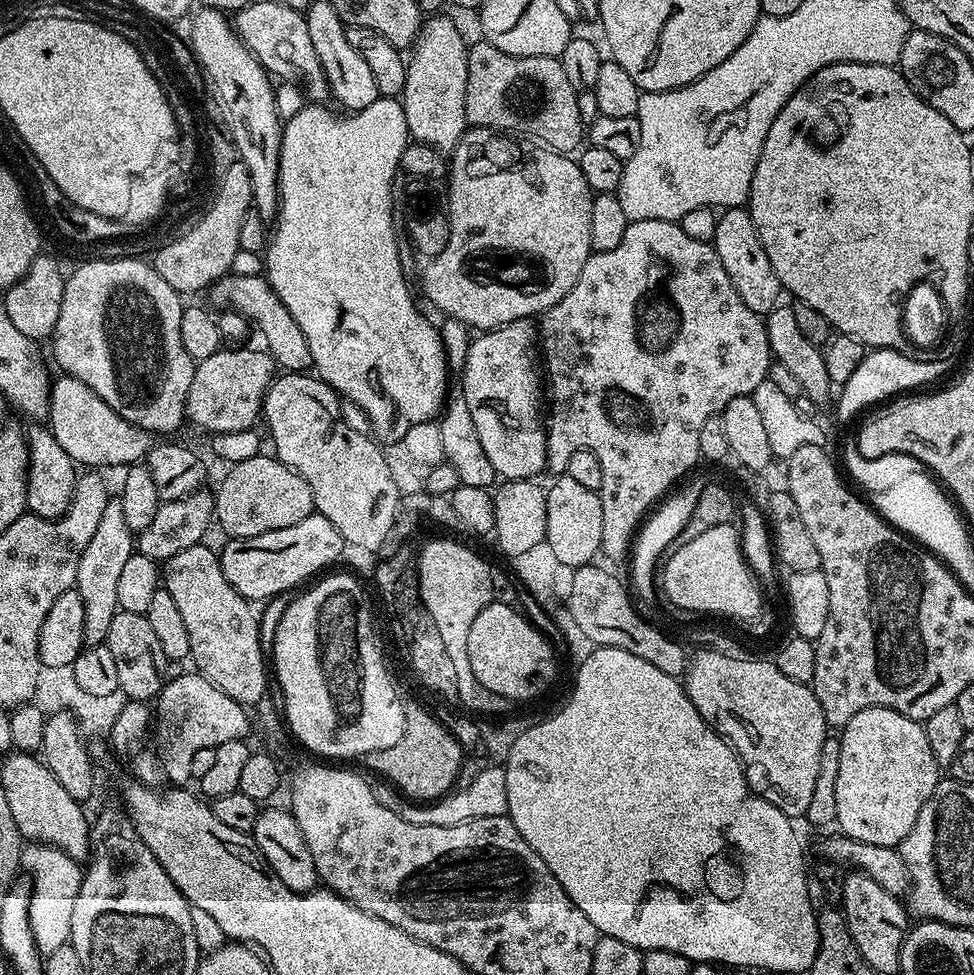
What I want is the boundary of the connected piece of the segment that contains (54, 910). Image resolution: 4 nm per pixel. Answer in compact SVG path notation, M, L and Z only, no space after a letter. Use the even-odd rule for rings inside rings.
M37 843L35 846L25 847L22 860L25 865L29 864L32 867L31 895L26 900L26 923L30 929L30 940L35 944L37 953L47 954L58 950L58 946L69 943L72 921L76 918L74 902L80 889L82 872L76 866L72 866L72 869L67 872L70 861L66 853L51 848L48 844ZM67 876L68 881L64 884Z

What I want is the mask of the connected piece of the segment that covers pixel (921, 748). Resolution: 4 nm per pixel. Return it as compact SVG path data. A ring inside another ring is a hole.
M867 708L844 725L839 733L840 761L838 762L838 814L836 824L843 835L852 840L870 842L874 846L896 848L918 822L918 810L934 794L942 779L941 769L926 742L924 725L889 708Z

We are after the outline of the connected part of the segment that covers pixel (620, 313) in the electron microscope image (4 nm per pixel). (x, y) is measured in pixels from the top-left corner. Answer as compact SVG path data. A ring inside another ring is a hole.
M634 220L629 223L622 242L614 250L593 252L588 257L578 282L554 306L542 313L538 320L538 336L542 341L542 360L546 365L546 384L552 387L552 420L547 421L548 458L555 462L560 456L560 432L568 439L569 449L585 448L590 450L602 462L602 542L600 551L612 560L620 560L629 555L634 544L634 537L642 521L649 515L650 509L673 487L679 476L687 477L696 467L696 460L701 459L698 446L698 430L706 426L712 416L719 416L727 404L739 396L751 396L752 391L769 379L769 369L774 363L772 347L766 334L766 326L761 313L750 310L746 302L734 290L730 274L722 266L715 247L709 242L698 242L680 229L679 223L670 220Z

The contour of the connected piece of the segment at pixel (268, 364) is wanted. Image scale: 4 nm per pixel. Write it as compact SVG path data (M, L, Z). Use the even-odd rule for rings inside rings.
M224 346L219 352L210 354L210 358L199 361L194 374L194 382L190 382L190 394L186 394L184 407L187 419L193 420L200 428L205 428L212 434L244 434L247 428L252 428L261 419L264 410L264 399L268 388L272 385L278 372L278 365L270 353L259 347Z

